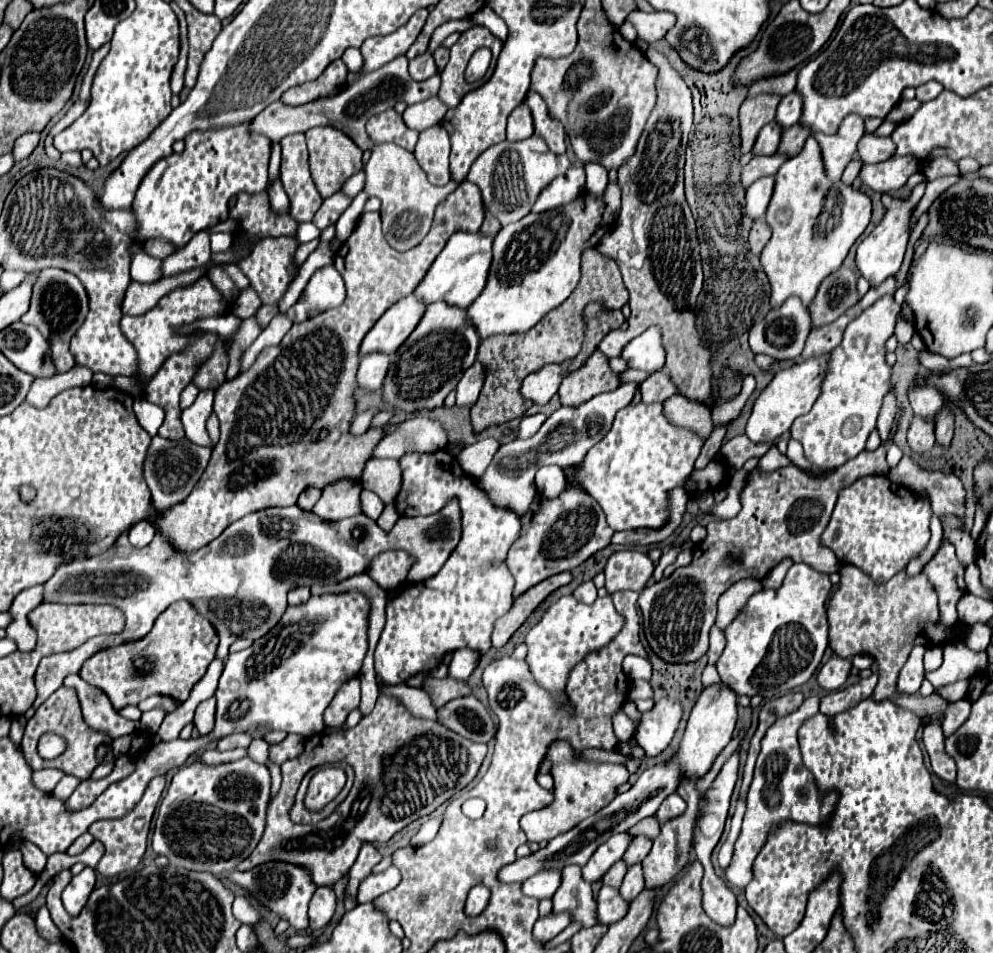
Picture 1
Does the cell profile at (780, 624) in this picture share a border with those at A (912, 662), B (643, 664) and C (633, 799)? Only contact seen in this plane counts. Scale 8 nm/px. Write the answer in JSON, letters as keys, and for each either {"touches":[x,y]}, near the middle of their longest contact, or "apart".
{"A":"apart","B":"apart","C":{"touches":[731,688]}}

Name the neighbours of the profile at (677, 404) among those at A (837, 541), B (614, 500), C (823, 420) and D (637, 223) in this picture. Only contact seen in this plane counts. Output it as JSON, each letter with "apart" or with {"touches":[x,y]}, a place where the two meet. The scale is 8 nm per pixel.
{"A":"apart","B":{"touches":[680,425]},"C":"apart","D":{"touches":[696,400]}}

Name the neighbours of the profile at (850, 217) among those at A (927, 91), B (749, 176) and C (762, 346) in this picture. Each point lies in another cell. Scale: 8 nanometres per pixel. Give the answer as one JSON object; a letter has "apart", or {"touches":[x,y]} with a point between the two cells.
{"A":"apart","B":{"touches":[781,165]},"C":{"touches":[789,297]}}

